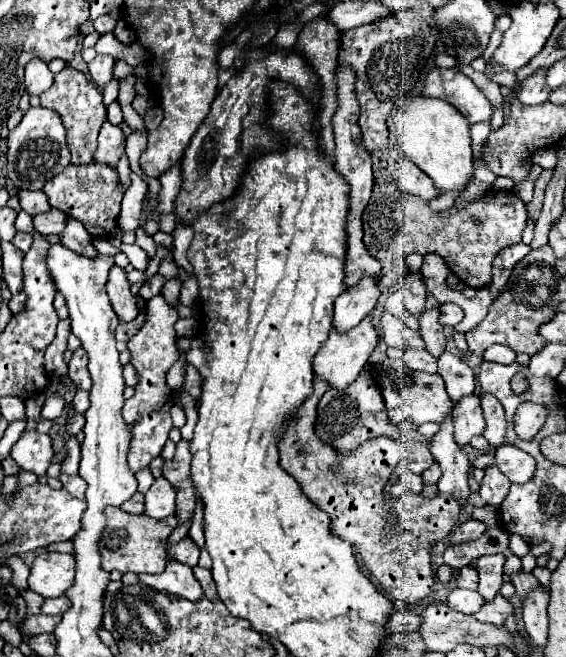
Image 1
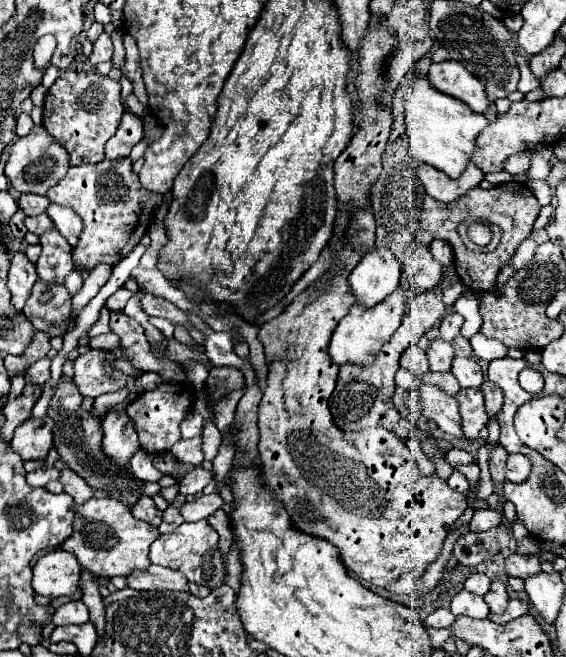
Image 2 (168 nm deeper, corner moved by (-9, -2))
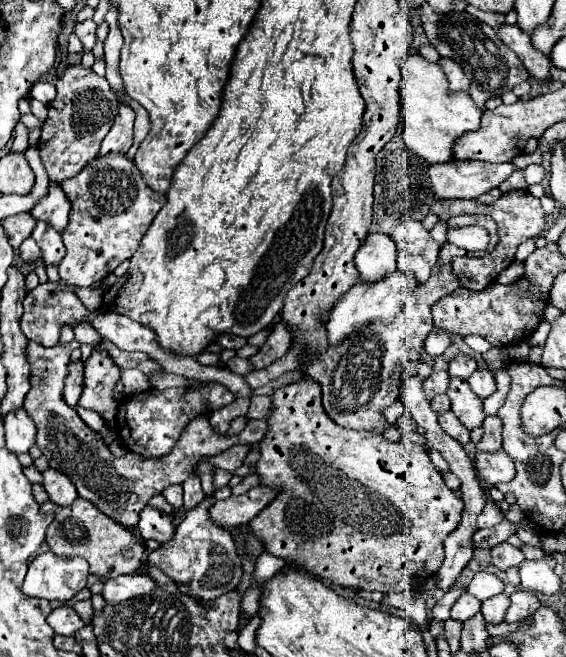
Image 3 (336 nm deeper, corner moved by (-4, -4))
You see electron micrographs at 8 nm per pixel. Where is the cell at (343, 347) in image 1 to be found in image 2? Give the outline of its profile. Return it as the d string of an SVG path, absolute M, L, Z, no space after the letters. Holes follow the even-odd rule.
M399 282L397 290L393 294L389 294L389 298L385 298L383 302L379 302L377 306L365 308L359 302L351 306L349 314L337 324L333 336L331 336L331 344L329 344L329 356L335 364L345 364L345 362L353 362L353 364L361 364L361 366L369 366L375 358L375 354L381 350L381 346L385 342L389 342L389 338L397 332L397 328L401 326L401 318L403 312L409 304L409 292L417 294L421 292L421 288L415 288L407 282Z

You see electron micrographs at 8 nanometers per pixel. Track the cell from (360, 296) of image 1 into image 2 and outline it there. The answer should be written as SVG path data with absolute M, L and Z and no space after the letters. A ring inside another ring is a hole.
M375 246L349 274L349 286L363 306L375 306L389 296L401 278L399 260L387 246Z

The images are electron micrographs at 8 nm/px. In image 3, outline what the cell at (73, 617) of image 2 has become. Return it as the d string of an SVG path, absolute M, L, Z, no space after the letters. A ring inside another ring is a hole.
M62 604L62 606L54 608L46 620L54 628L54 632L62 634L62 636L72 636L76 630L80 630L84 626L84 620L68 604Z

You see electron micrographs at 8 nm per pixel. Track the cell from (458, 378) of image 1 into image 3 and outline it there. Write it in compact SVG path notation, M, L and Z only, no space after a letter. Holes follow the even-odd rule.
M458 354L456 358L452 358L450 360L450 368L448 368L450 376L464 378L464 380L470 378L474 370L476 370L476 360L470 358L470 356L466 356L466 354Z

